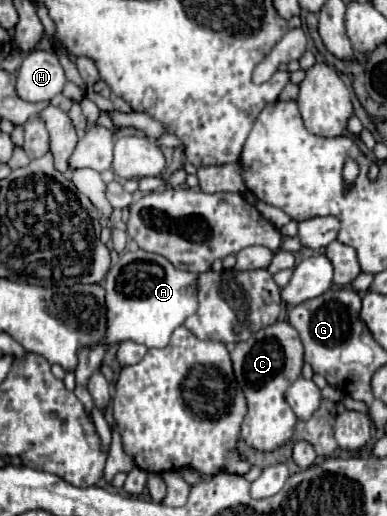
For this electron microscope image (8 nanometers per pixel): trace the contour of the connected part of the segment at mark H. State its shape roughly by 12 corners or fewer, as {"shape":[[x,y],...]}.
{"shape":[[52,51],[20,65],[16,93],[30,103],[62,93],[66,75]]}

